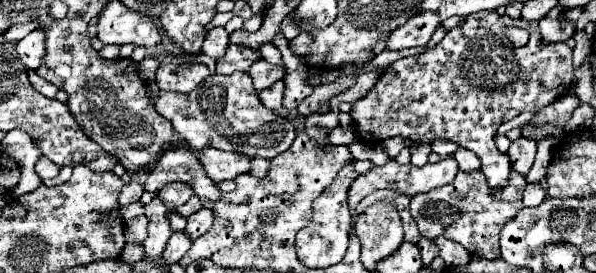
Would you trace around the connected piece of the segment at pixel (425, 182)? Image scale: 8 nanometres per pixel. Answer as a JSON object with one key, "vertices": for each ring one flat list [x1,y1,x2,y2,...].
{"vertices":[[443,158,439,160,437,164,425,164,423,168,417,168,417,166,403,166,395,160,387,162,385,166,375,166,371,172,363,174,363,176,357,176,357,180,351,184,349,188,349,194,347,194,347,204,351,210,357,208,357,204,371,192,375,190,383,190,383,188,389,188,389,190,395,190,399,194,407,194,407,196,415,196,419,192,427,192,427,190,433,190,433,188,439,188,439,186,445,186,449,182,453,182,453,178,457,176,459,168,457,168,457,162,455,158]]}

